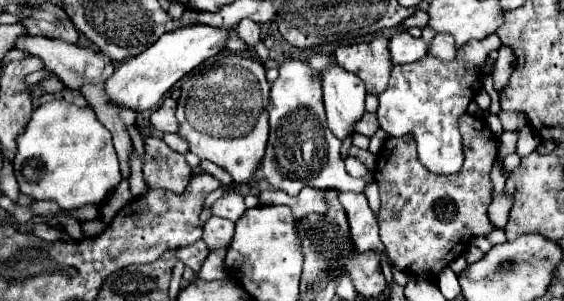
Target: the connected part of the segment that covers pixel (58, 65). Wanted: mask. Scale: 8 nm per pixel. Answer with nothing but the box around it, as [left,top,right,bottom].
[16,34,136,180]

